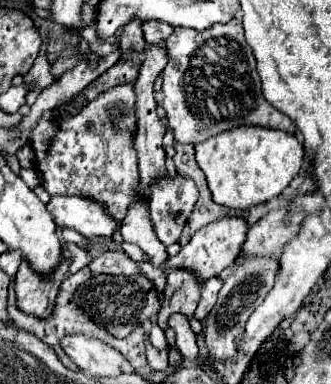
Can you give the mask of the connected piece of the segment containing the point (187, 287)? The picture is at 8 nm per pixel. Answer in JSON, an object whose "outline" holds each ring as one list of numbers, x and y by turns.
{"outline":[[170,270,166,292,164,292,164,304,158,312,158,326,166,328,168,316,174,312,192,318,200,300,200,290,202,290,202,282,196,284,196,278,192,278,188,270]]}

